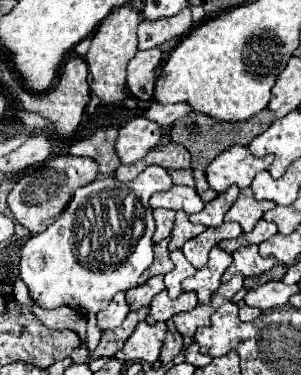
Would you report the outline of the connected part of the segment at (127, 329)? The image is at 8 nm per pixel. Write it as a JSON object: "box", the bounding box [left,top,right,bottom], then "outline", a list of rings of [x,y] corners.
{"box":[95,306,149,356],"outline":[[[143,306],[143,308],[135,310],[135,312],[129,312],[127,318],[123,320],[123,324],[119,328],[107,330],[101,336],[101,342],[99,342],[97,350],[95,350],[95,356],[115,356],[115,352],[127,342],[127,338],[133,334],[135,326],[139,322],[143,322],[147,318],[147,314],[149,314],[149,308],[147,306]]]}

